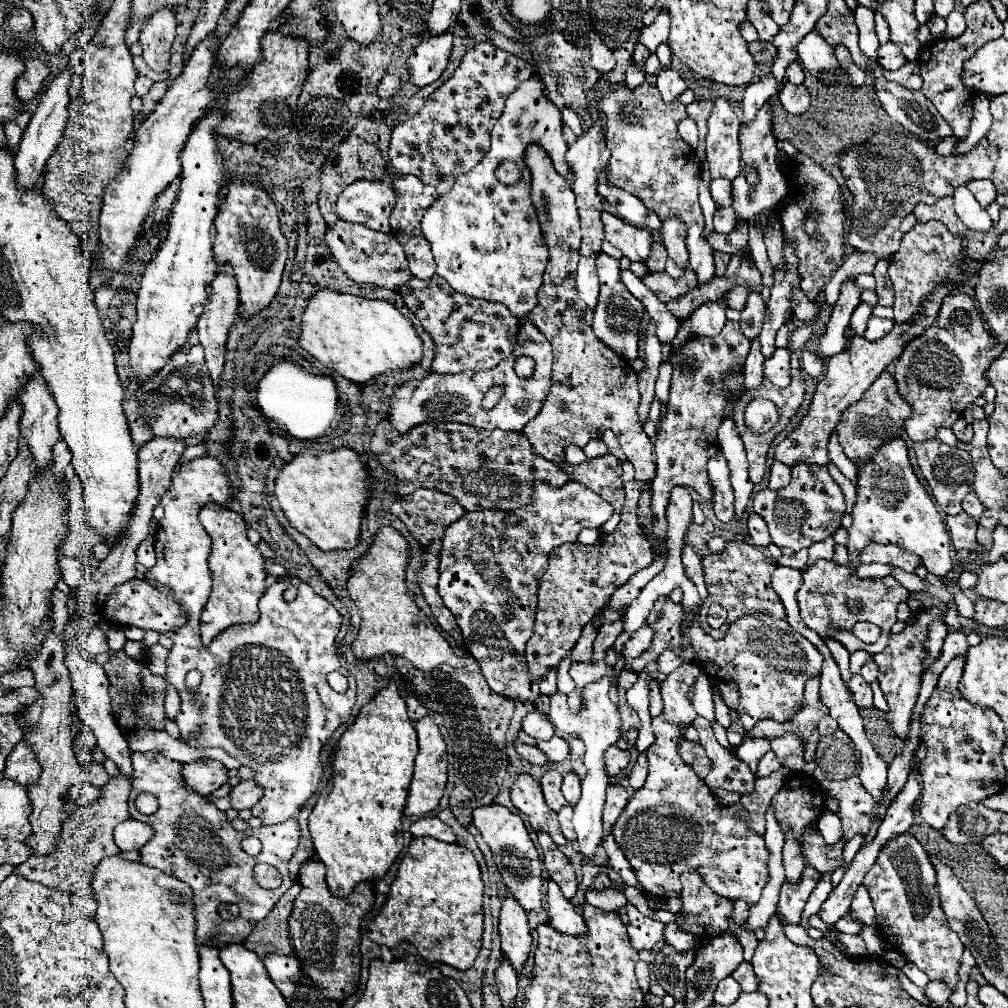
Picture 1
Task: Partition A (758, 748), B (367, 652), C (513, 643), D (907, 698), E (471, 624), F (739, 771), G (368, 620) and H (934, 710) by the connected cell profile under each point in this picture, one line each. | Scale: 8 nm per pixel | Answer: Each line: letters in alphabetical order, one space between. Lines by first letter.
A
B G
C E
D
F
H

